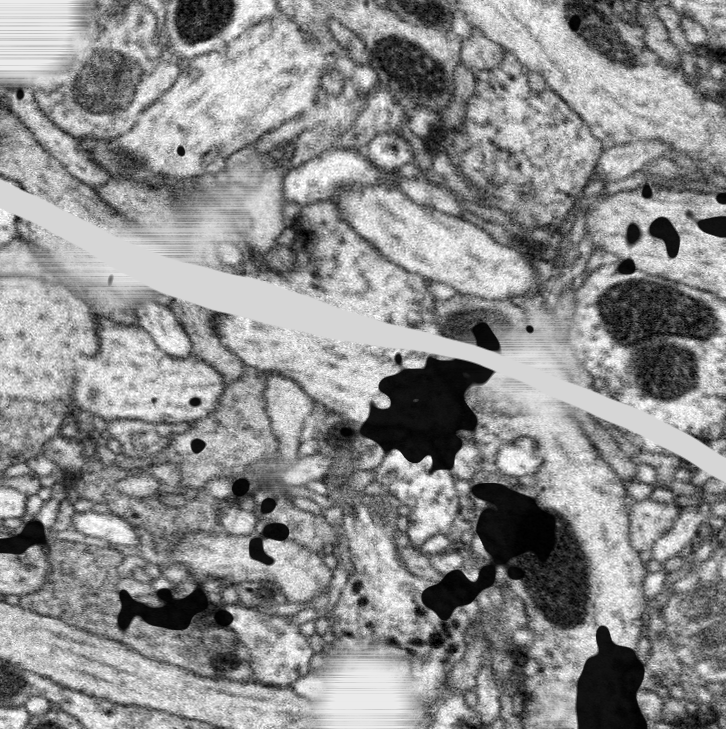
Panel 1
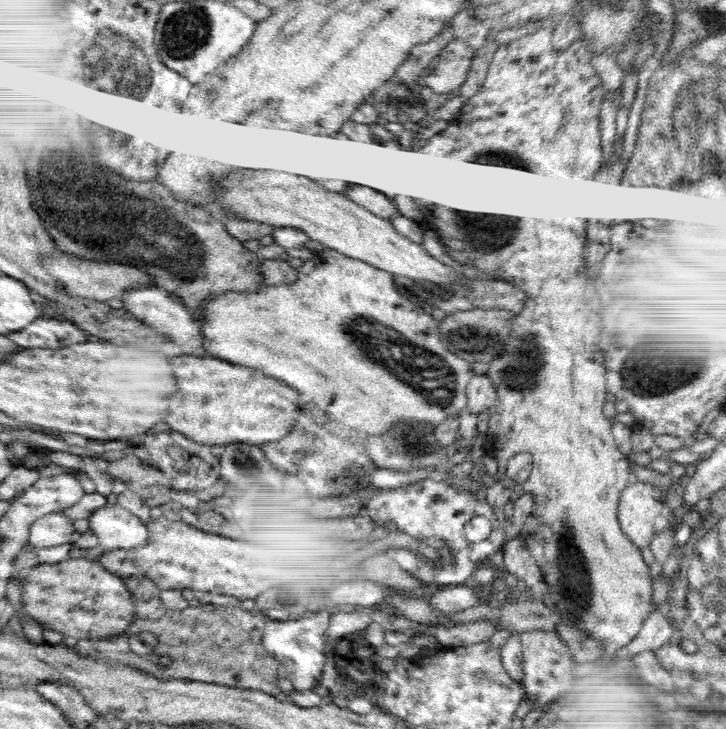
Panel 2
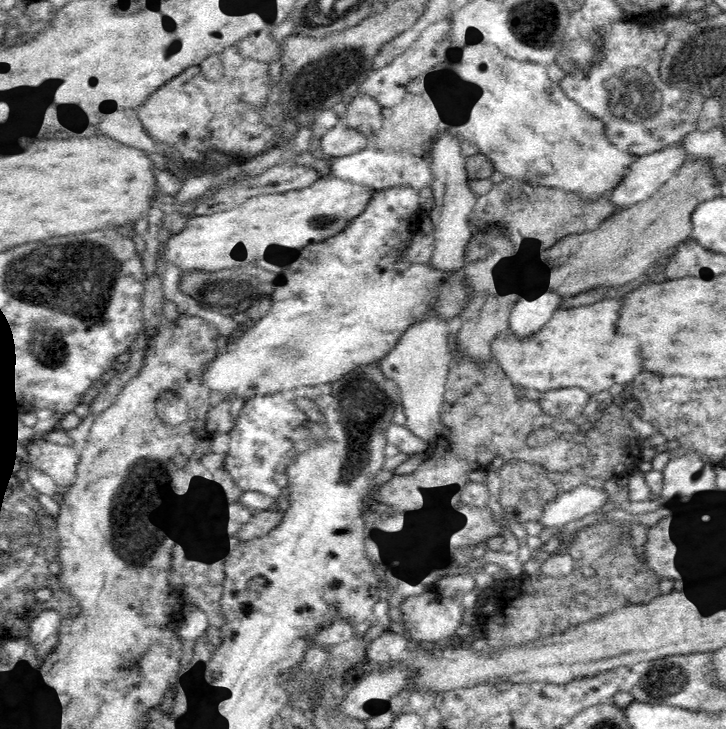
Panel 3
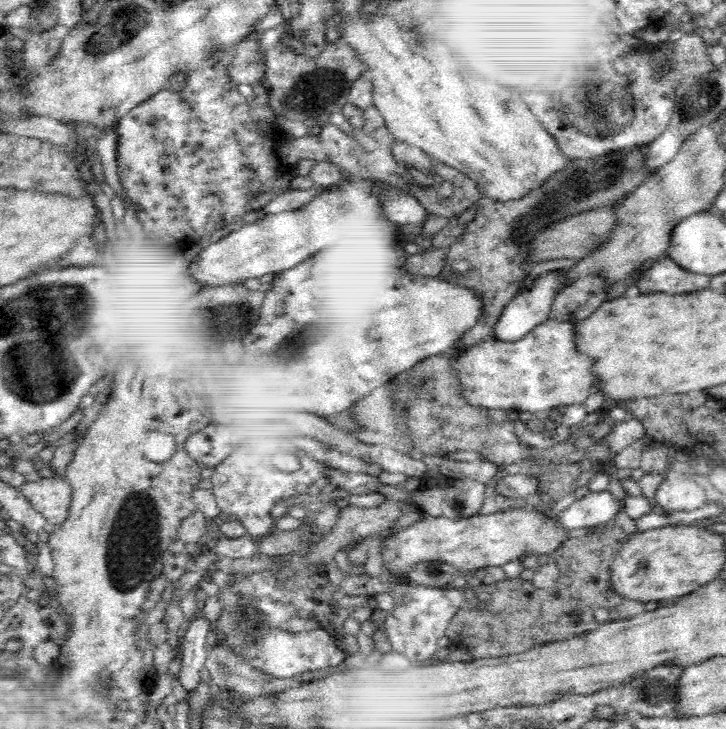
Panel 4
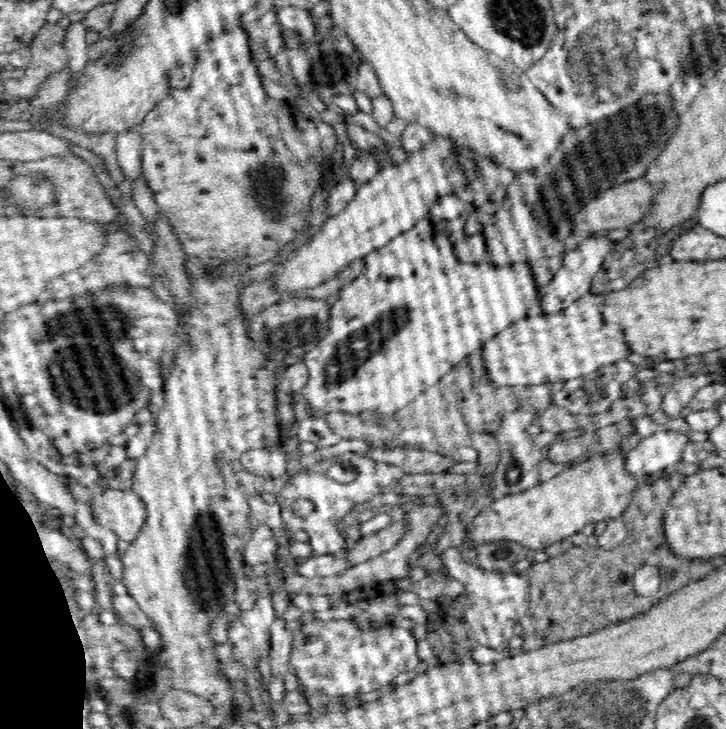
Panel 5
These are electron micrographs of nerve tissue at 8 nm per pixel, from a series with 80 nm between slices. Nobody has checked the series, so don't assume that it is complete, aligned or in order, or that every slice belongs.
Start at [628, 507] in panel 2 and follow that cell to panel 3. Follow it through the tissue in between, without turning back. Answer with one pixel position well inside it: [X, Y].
[61, 461]

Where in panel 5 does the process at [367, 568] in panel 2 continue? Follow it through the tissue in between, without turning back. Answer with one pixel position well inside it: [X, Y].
[368, 548]

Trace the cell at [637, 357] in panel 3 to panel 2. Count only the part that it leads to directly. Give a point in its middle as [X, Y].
[213, 405]

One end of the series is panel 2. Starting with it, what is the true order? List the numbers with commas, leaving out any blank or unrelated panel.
2, 5, 4, 1, 3

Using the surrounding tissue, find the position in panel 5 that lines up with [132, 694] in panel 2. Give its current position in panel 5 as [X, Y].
[666, 637]

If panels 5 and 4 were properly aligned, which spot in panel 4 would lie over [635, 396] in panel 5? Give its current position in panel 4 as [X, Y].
[589, 443]

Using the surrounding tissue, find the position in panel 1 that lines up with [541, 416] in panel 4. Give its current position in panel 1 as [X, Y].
[146, 430]

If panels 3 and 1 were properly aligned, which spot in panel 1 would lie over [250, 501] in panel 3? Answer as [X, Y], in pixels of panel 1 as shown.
[439, 545]

